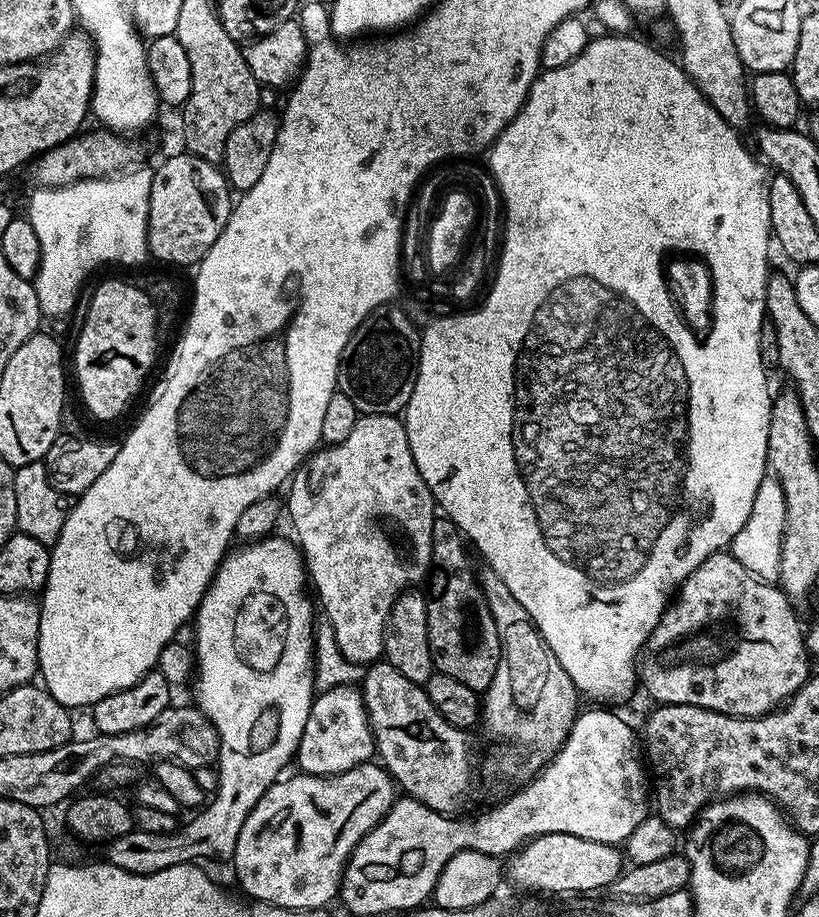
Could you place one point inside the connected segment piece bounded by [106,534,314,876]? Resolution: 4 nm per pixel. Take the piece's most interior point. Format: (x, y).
(254, 655)

